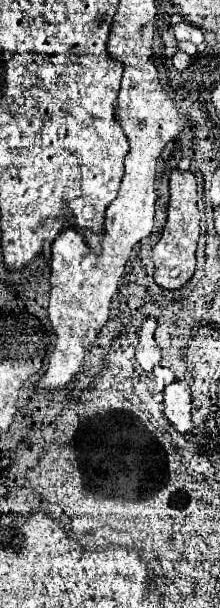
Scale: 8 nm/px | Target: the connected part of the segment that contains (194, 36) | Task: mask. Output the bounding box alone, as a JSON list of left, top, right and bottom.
[174,21,204,45]

